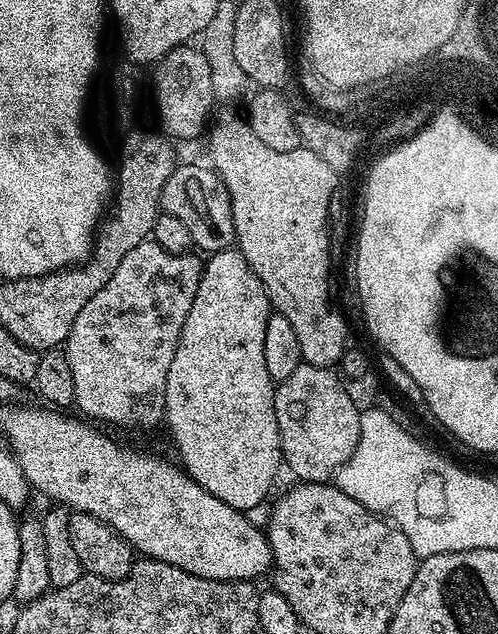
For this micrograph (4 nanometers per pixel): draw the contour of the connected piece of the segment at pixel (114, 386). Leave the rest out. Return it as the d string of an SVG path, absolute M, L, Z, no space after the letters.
M153 239L145 240L140 246L136 246L136 250L132 250L129 254L124 254L124 262L120 262L120 266L116 266L116 274L112 274L112 278L107 282L103 288L96 294L96 298L88 298L88 306L84 306L84 310L80 310L80 314L76 314L76 322L72 322L72 330L68 334L66 343L64 345L64 351L68 358L68 366L72 366L72 378L76 382L76 394L74 395L74 404L77 411L81 413L83 417L94 418L90 416L96 416L100 420L108 420L112 424L154 424L163 419L164 405L166 403L166 379L168 378L168 366L172 366L172 358L176 354L176 346L180 342L180 334L184 330L184 322L188 318L188 310L192 310L192 298L196 298L196 290L200 286L200 278L202 276L202 269L204 267L203 261L197 260L194 254L172 254L168 250L164 250L160 245L155 244Z

